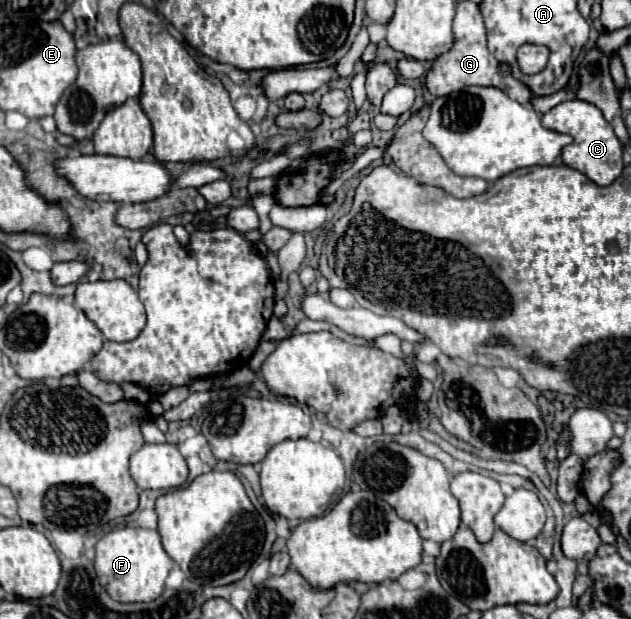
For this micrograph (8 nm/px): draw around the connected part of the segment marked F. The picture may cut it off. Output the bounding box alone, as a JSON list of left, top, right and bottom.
[95,526,173,602]

